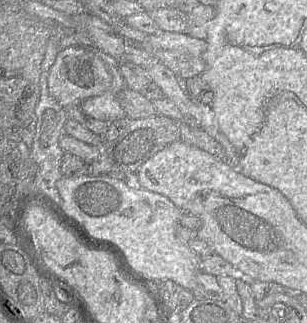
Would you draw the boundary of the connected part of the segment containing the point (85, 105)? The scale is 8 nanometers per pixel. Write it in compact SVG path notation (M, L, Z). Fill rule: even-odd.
M95 47L90 49L99 56L105 63L108 71L112 76L110 87L100 95L87 98L80 103L80 108L86 117L98 120L112 122L126 116L124 109L121 107L117 94L122 91L125 81L120 73L119 65L121 62L113 56L106 54Z

